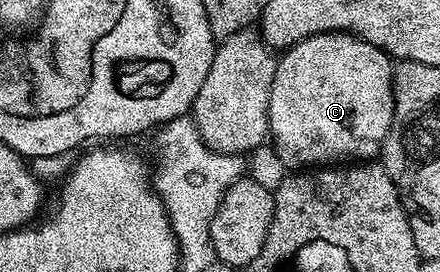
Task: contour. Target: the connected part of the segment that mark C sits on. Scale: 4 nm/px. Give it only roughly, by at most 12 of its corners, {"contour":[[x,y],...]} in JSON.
{"contour":[[355,34],[279,55],[268,132],[286,168],[381,153],[393,59]]}

